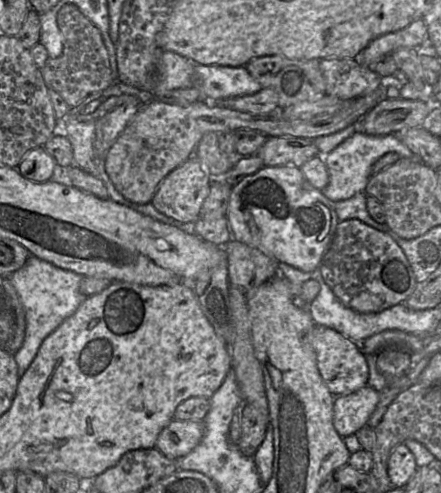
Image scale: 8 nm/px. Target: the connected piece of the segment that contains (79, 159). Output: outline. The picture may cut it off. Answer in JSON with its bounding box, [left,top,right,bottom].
[60,113,192,232]

